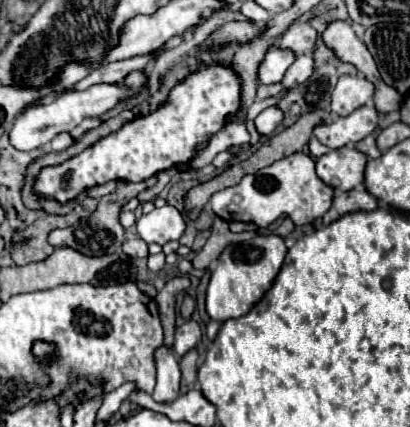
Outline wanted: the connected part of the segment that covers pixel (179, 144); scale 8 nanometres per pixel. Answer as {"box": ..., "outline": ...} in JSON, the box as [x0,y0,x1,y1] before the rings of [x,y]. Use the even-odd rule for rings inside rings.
{"box":[33,65,241,203],"outline":[[[199,65],[183,81],[179,81],[167,95],[167,101],[153,113],[125,123],[119,131],[101,137],[83,153],[67,159],[55,167],[43,167],[35,179],[33,191],[39,199],[55,199],[67,203],[89,187],[107,181],[139,183],[161,171],[173,169],[179,163],[189,165],[197,151],[209,143],[225,125],[227,117],[241,107],[241,77],[231,65]],[[71,171],[71,181],[63,189],[63,175]]]}

